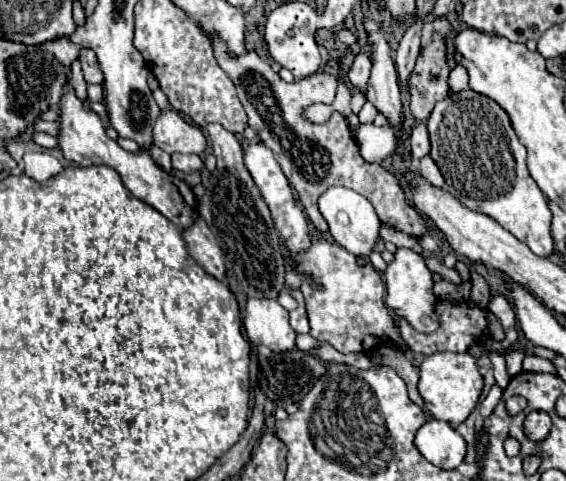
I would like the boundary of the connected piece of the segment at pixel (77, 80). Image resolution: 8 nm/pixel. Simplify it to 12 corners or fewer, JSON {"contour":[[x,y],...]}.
{"contour":[[80,61],[72,63],[70,83],[78,99],[86,99],[86,81]]}

